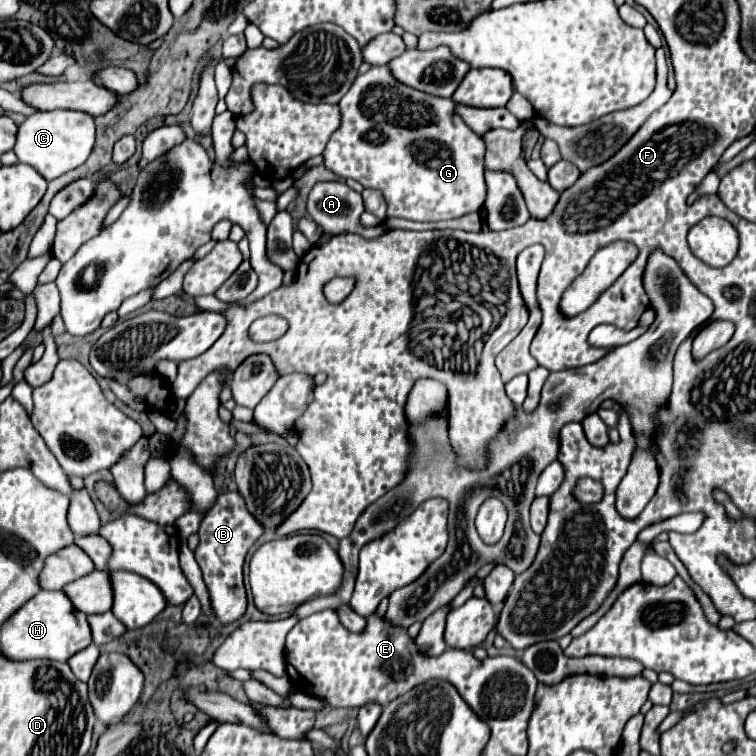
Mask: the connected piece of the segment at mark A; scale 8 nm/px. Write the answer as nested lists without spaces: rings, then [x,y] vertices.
[[[323,181],[313,185],[307,197],[307,213],[323,231],[357,233],[367,237],[367,227],[361,225],[361,213],[365,211],[363,199],[343,181]]]

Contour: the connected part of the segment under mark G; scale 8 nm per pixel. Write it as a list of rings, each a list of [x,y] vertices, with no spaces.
[[[383,65],[383,67],[371,67],[365,75],[359,75],[355,79],[355,83],[351,85],[351,89],[345,93],[345,97],[339,101],[339,107],[341,107],[341,127],[333,133],[333,137],[329,139],[329,143],[325,147],[325,153],[323,153],[325,165],[327,165],[327,169],[331,169],[333,173],[337,173],[343,179],[351,177],[351,179],[359,181],[363,187],[383,191],[383,195],[387,199],[387,205],[389,205],[387,207],[387,217],[403,217],[403,219],[411,219],[411,221],[443,221],[443,219],[461,217],[461,215],[471,213],[471,211],[479,211],[479,207],[483,207],[483,203],[485,203],[485,179],[483,179],[483,173],[485,173],[485,165],[483,165],[485,143],[479,135],[475,135],[463,123],[461,117],[457,117],[453,113],[453,109],[455,109],[453,99],[433,97],[433,95],[421,93],[421,91],[415,91],[407,85],[401,85],[395,79],[391,79],[389,69]]]

